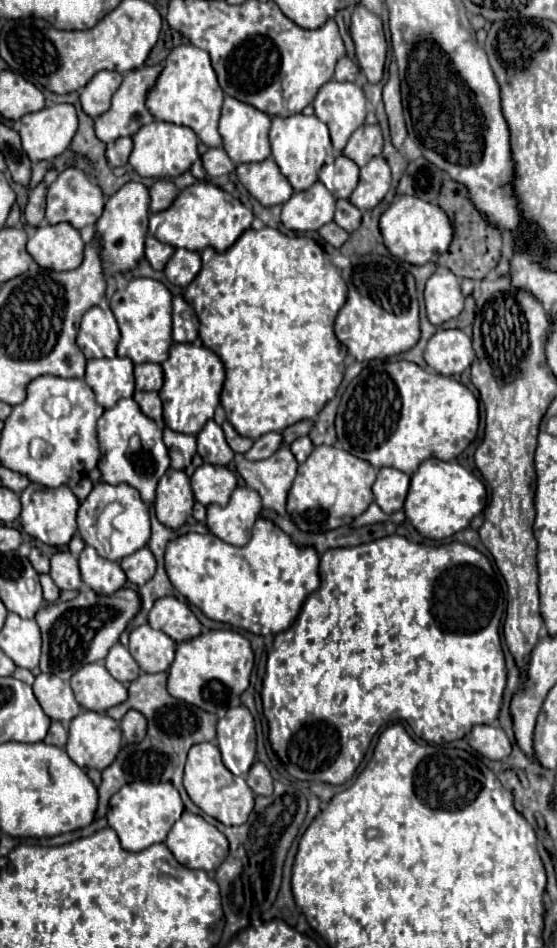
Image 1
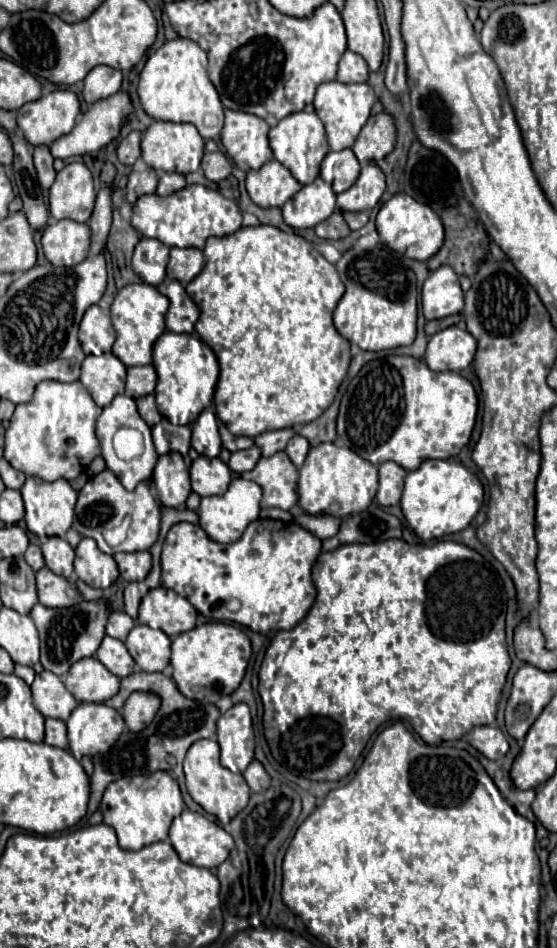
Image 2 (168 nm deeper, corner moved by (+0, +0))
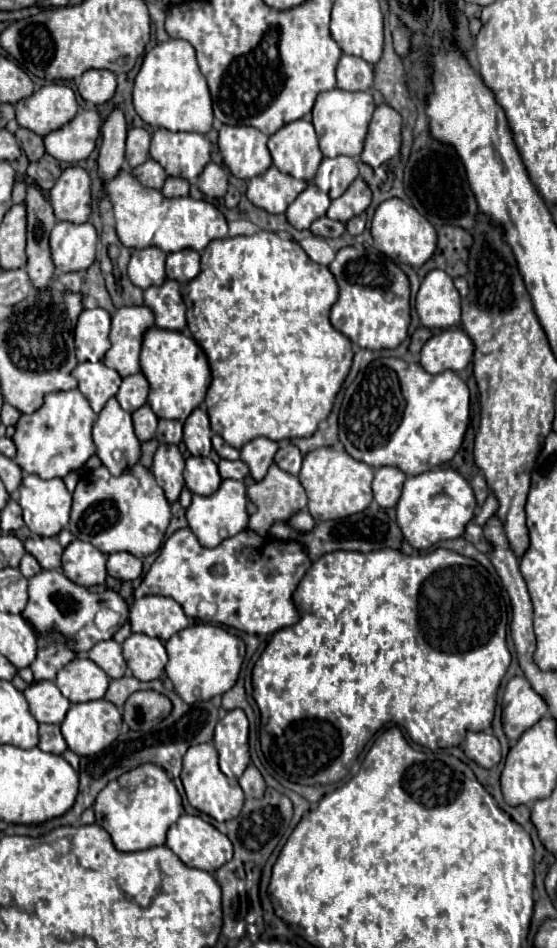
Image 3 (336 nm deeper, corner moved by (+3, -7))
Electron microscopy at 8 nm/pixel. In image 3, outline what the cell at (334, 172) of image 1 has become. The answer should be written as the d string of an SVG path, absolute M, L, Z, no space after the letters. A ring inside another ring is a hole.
M338 155L334 159L324 159L320 163L313 183L328 194L330 199L338 199L356 177L358 177L356 159Z

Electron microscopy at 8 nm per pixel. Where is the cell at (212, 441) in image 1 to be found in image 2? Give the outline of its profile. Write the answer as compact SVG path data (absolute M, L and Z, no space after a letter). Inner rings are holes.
M211 408L203 410L197 420L191 424L193 430L193 438L191 438L191 446L207 458L215 458L221 452L221 438L217 432L217 418L211 412Z

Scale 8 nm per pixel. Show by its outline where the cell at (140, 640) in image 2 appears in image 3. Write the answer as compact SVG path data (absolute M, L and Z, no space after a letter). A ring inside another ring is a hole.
M132 633L124 645L124 659L140 681L154 681L160 679L166 667L166 649L158 637L148 637L142 633Z

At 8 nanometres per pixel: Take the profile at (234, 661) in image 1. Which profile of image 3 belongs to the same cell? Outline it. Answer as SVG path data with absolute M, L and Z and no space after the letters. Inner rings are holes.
M200 623L182 629L174 637L166 641L168 651L168 663L166 663L166 675L174 685L174 691L186 701L210 701L216 695L224 695L228 689L234 687L244 655L246 645L240 637L228 633L222 627Z

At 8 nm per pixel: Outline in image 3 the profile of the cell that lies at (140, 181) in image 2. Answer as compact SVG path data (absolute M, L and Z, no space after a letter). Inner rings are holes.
M146 161L146 163L142 163L142 165L138 165L138 167L134 167L132 169L132 175L144 185L144 187L150 187L150 189L160 189L162 185L164 185L164 181L166 181L166 173L164 173L164 169L156 163L156 161Z

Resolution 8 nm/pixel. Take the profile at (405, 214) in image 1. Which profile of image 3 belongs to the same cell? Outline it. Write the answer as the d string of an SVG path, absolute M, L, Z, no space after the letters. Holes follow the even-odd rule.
M396 197L378 205L371 222L370 232L374 247L380 253L388 255L396 263L412 265L414 269L422 267L432 257L432 253L436 251L438 239L436 239L434 225L426 217L418 215L418 211L414 211L414 207L410 207L408 203L404 203L402 199L396 199Z

